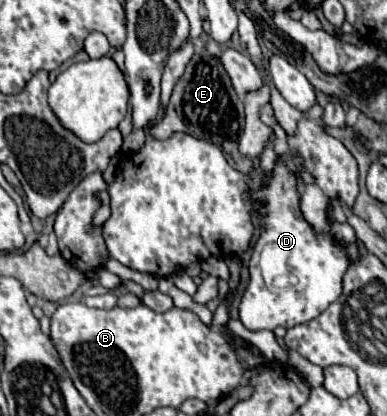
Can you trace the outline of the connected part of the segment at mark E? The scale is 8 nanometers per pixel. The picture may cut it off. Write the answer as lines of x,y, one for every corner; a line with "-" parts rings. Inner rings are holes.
195,52
185,68
185,74
173,88
167,114
159,124
151,128
151,132
155,134
155,138
169,138
175,132
187,132
195,138
207,140
223,150
225,158
231,162
233,168
241,172
251,172
255,168
255,162
245,156
239,156
237,152
239,136
243,134
243,124
245,124
243,100
237,96
231,78
227,76
227,70
223,68
223,64
219,64
219,58
213,54

